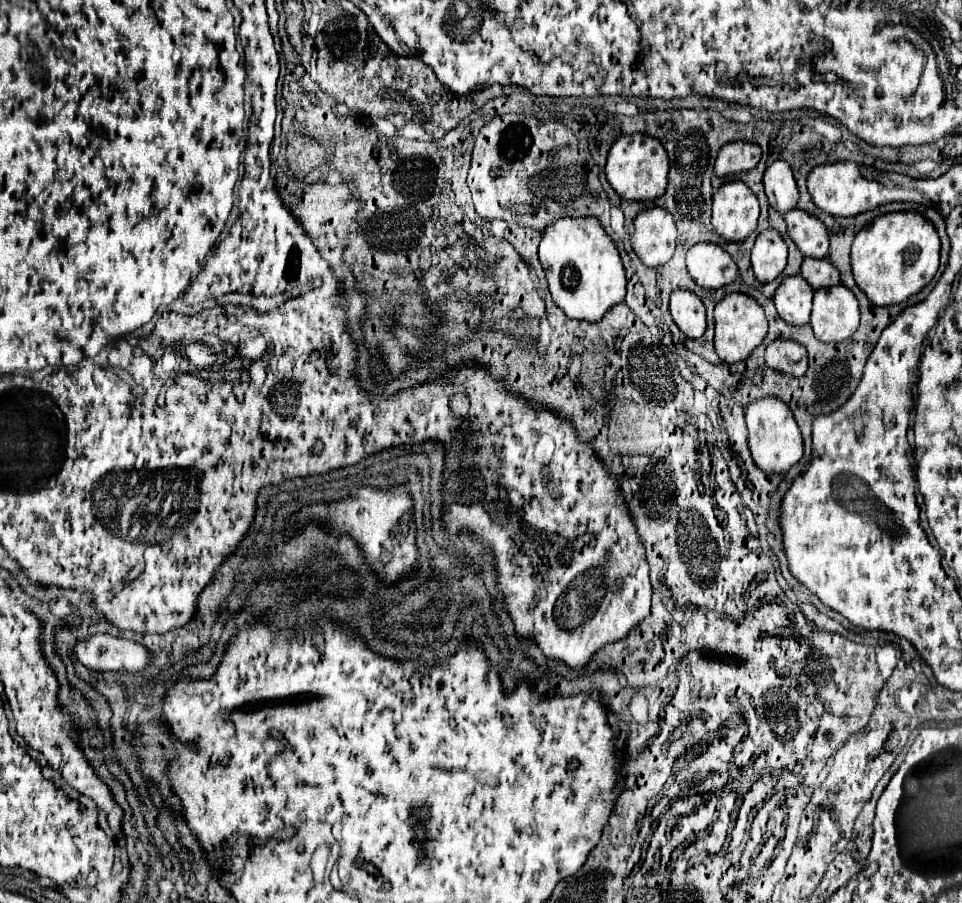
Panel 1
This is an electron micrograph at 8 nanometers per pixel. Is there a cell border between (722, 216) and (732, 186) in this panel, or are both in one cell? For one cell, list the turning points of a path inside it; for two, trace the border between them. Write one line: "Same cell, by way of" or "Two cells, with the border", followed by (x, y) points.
Same cell, by way of (730, 201)

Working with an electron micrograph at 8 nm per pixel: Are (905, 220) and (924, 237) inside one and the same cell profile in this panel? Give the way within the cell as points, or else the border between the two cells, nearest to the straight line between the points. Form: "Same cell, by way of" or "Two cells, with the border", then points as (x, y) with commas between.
Same cell, by way of (916, 228)

